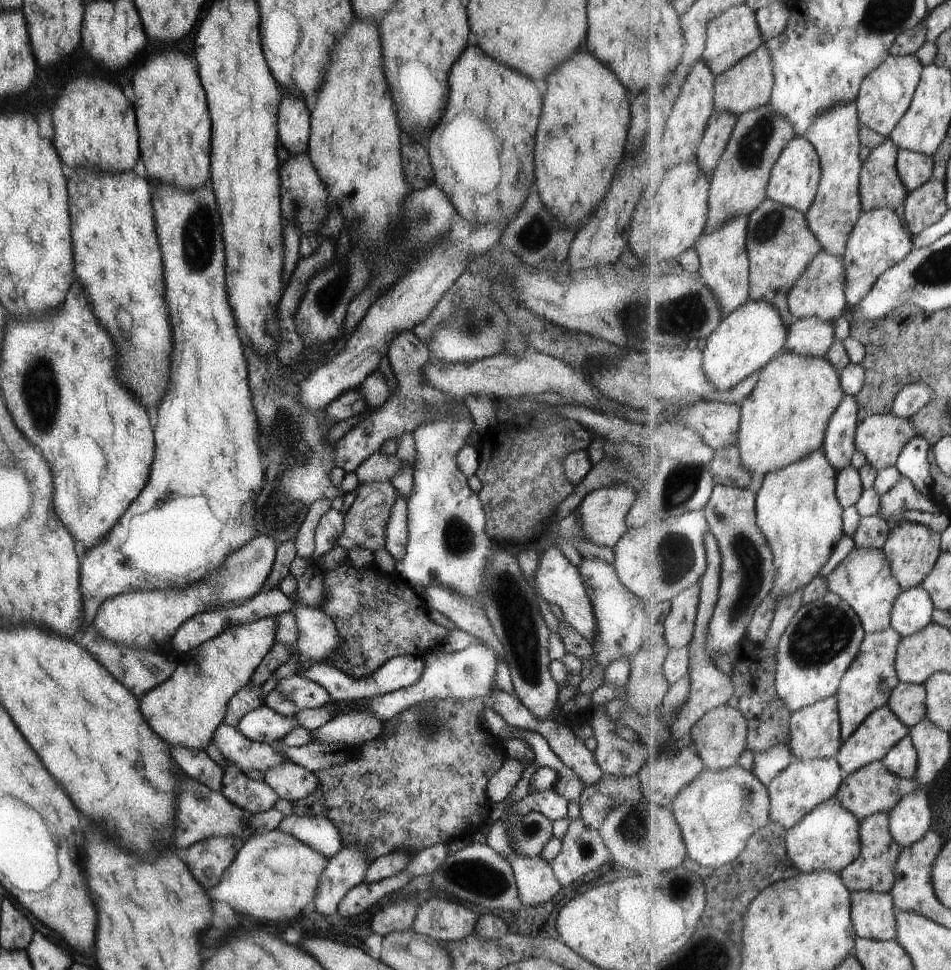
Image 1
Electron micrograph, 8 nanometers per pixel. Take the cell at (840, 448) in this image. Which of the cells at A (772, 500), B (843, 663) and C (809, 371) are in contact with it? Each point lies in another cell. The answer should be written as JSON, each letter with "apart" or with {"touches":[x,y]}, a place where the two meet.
{"A":{"touches":[828,458]},"B":"apart","C":{"touches":[831,419]}}

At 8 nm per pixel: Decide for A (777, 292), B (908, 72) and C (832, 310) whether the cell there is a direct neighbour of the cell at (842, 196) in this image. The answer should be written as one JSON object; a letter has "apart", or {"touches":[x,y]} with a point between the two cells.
{"A":{"touches":[813,231]},"B":{"touches":[857,112]},"C":{"touches":[831,254]}}

